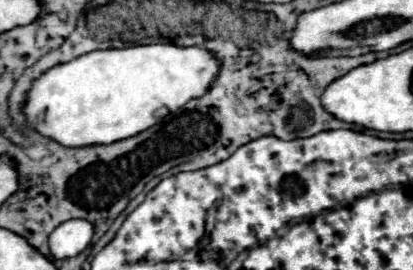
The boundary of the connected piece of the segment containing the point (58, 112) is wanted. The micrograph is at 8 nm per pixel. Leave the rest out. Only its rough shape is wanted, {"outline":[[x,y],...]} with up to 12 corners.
{"outline":[[203,47],[91,51],[31,85],[27,125],[65,147],[133,137],[201,97]]}

